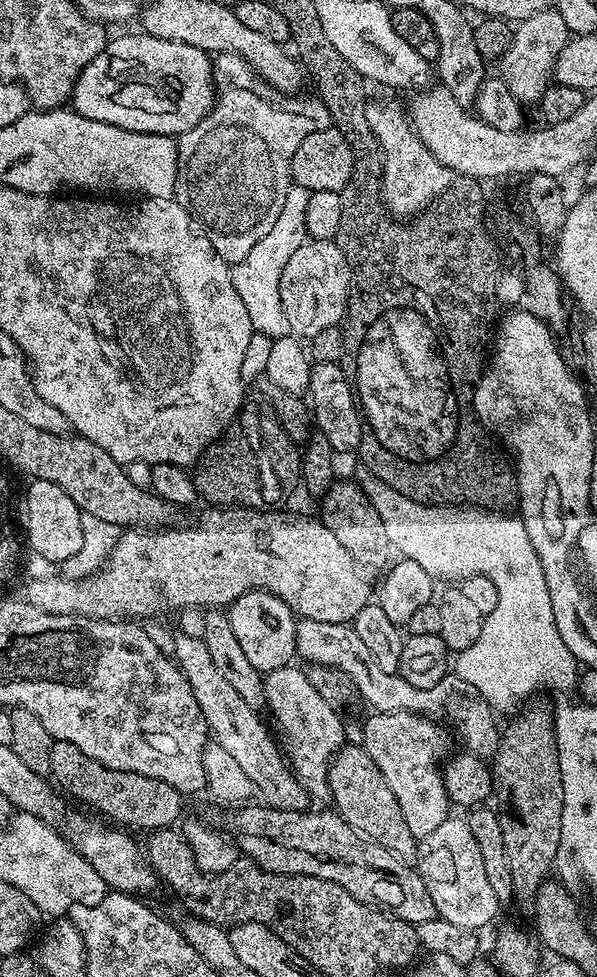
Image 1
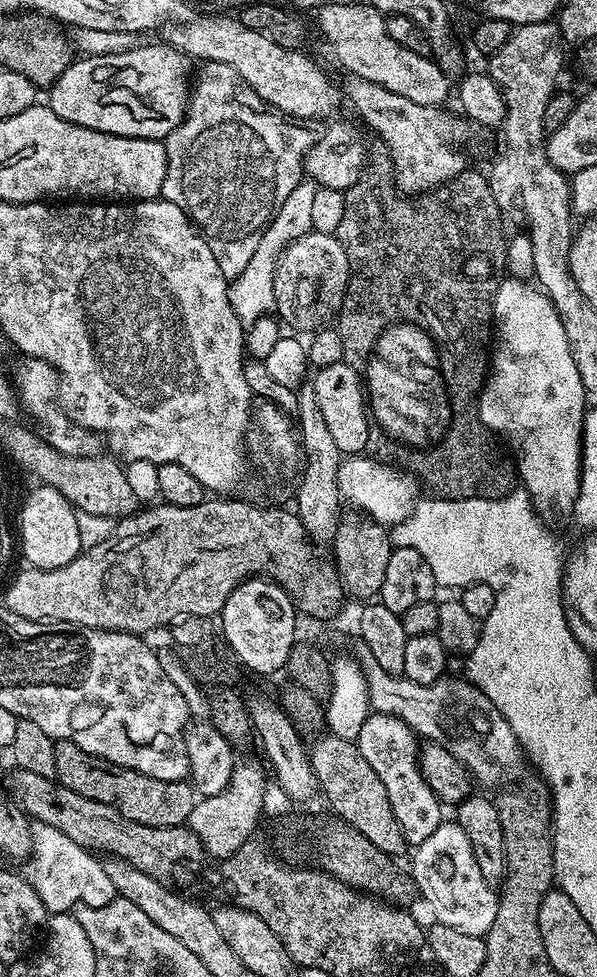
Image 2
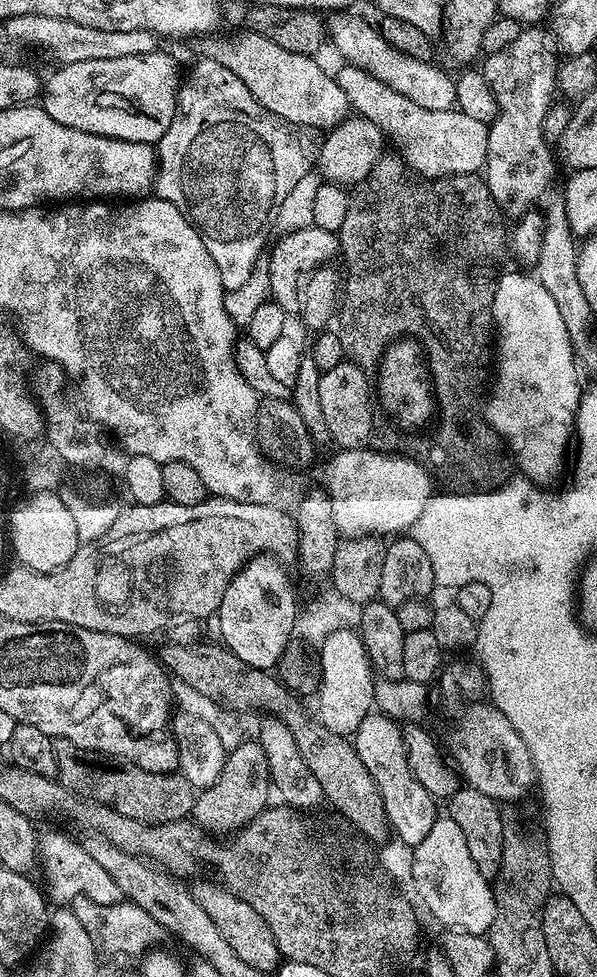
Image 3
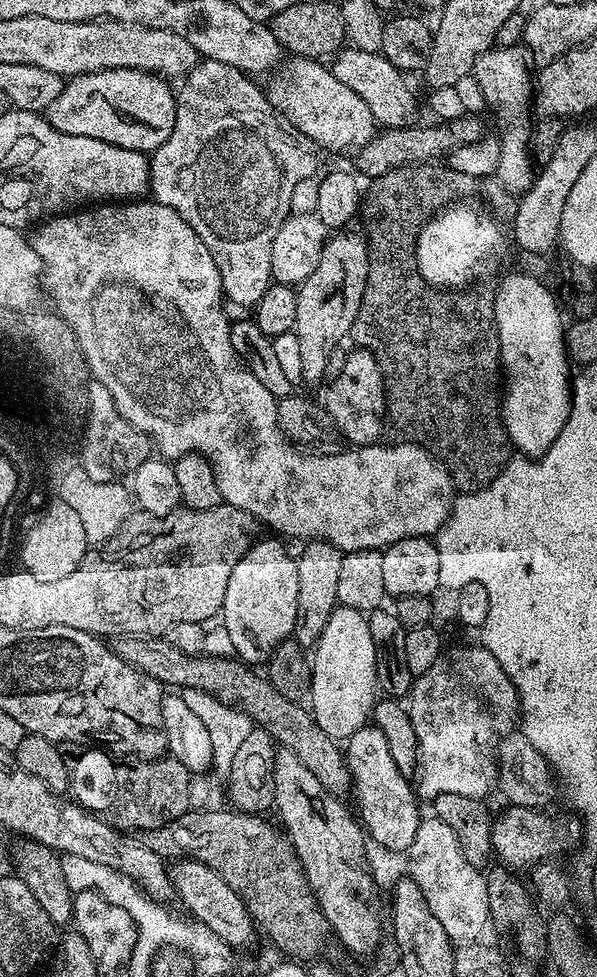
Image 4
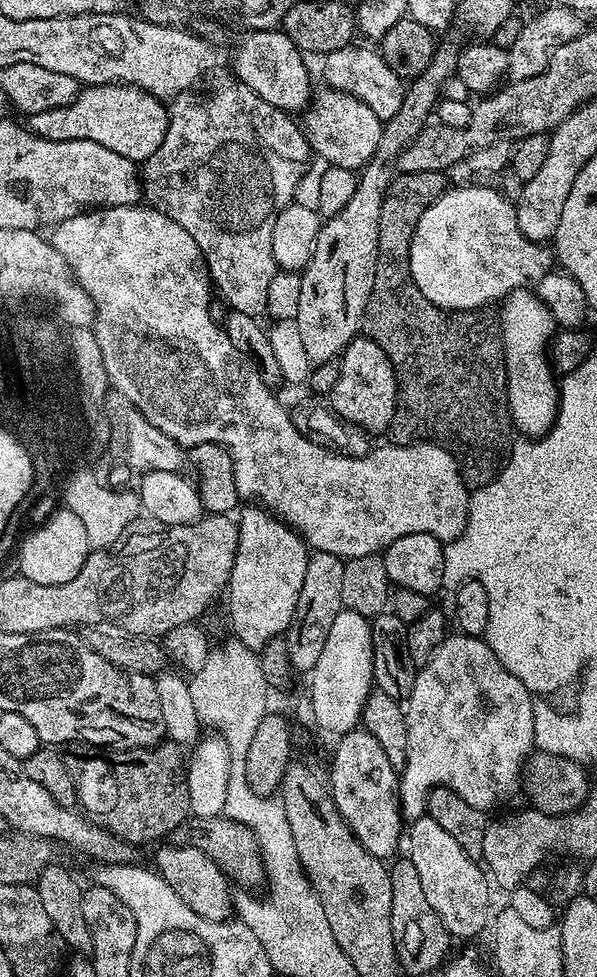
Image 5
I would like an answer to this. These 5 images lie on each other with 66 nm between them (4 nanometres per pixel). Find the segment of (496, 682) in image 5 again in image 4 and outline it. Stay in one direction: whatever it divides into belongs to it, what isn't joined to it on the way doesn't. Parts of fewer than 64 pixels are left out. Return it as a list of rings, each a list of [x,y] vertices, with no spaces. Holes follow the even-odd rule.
[[[464,644],[449,652],[448,649],[441,651],[434,666],[430,666],[426,674],[413,679],[412,691],[406,697],[406,711],[416,734],[420,772],[418,792],[423,799],[425,796],[428,802],[432,802],[442,794],[466,794],[466,798],[484,800],[491,794],[492,788],[494,792],[498,784],[498,745],[515,729],[512,728],[515,724],[517,727],[521,714],[520,695],[490,650]]]

